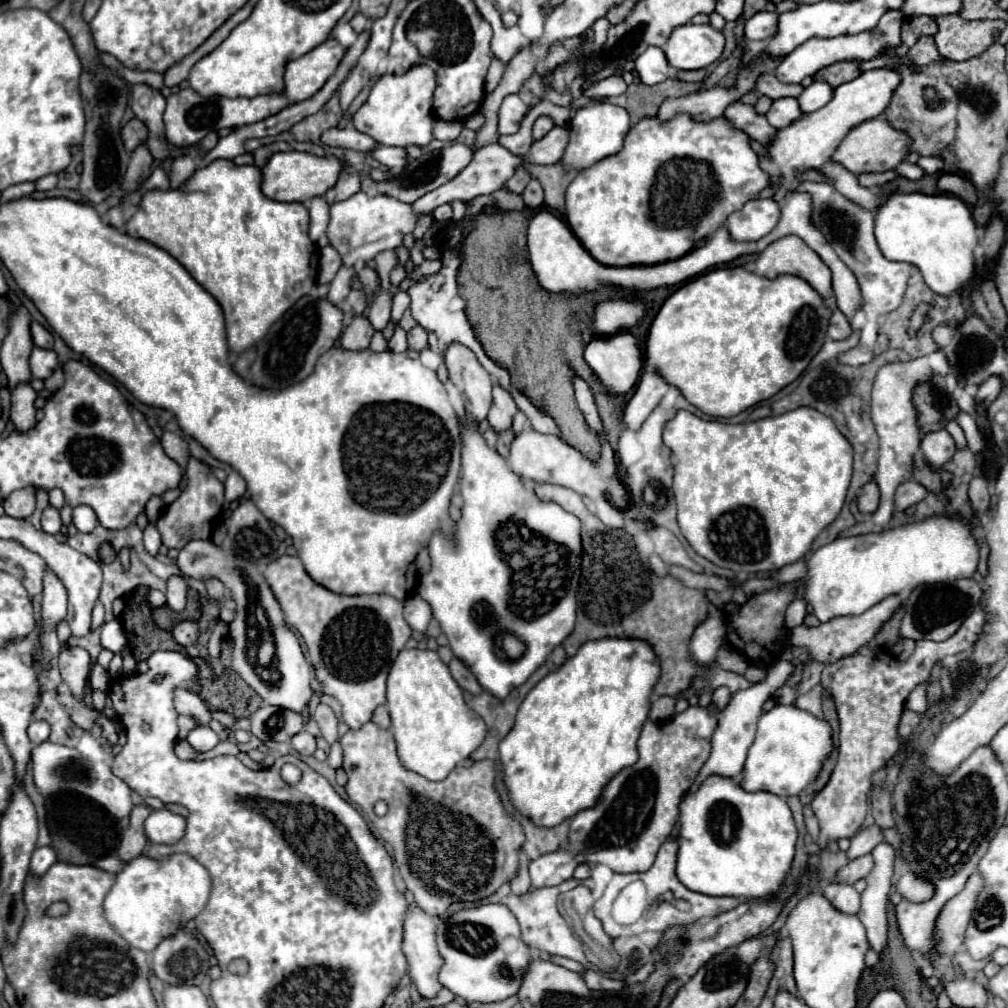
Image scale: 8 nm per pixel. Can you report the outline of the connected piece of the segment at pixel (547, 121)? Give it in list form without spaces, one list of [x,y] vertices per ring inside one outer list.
[[[539,116],[539,118],[535,120],[535,124],[533,124],[533,140],[541,140],[553,126],[555,126],[555,124],[553,124],[551,118]]]

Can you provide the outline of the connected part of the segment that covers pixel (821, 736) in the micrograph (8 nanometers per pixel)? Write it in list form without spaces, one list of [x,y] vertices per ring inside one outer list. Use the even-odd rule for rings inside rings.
[[[777,704],[757,722],[755,740],[745,760],[745,778],[741,782],[747,792],[771,792],[781,798],[797,796],[821,772],[823,762],[833,750],[831,726],[825,718],[817,718],[793,704]]]

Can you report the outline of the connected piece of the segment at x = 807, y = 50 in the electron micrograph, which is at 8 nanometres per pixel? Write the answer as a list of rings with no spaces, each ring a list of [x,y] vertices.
[[[889,10],[881,16],[879,24],[873,30],[861,32],[861,34],[845,34],[845,36],[837,36],[837,38],[809,38],[809,42],[803,42],[801,46],[797,46],[797,50],[793,50],[791,54],[787,54],[783,58],[783,62],[779,64],[779,68],[775,70],[775,76],[781,82],[787,84],[799,84],[805,76],[813,76],[819,70],[823,70],[825,66],[831,66],[835,62],[865,62],[871,60],[875,56],[881,56],[897,46],[901,46],[901,22],[903,22],[903,14],[901,10]]]

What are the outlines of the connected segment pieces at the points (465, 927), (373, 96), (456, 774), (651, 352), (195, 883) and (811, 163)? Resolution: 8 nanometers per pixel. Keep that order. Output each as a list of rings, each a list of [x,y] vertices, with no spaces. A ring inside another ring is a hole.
[[[483,904],[477,908],[465,908],[451,914],[447,920],[437,924],[437,950],[443,958],[439,970],[439,982],[451,990],[455,996],[461,996],[465,1002],[501,1002],[517,994],[521,978],[531,964],[529,948],[521,940],[521,930],[517,918],[505,904]]]
[[[423,64],[413,66],[403,76],[385,74],[371,88],[367,102],[355,112],[351,120],[353,128],[363,134],[369,134],[379,144],[385,144],[385,146],[401,146],[401,148],[411,144],[427,146],[433,140],[433,134],[431,134],[433,90],[435,90],[435,72],[429,66],[423,66]]]
[[[373,722],[365,724],[363,728],[359,730],[349,730],[343,738],[341,738],[341,746],[343,746],[343,770],[347,772],[349,776],[349,782],[345,784],[345,790],[347,790],[347,796],[349,802],[357,808],[357,811],[365,819],[369,829],[375,838],[383,844],[383,847],[387,850],[389,856],[391,856],[393,862],[393,882],[398,885],[398,882],[405,882],[406,889],[411,890],[413,896],[415,896],[415,902],[427,912],[427,914],[433,914],[433,916],[441,916],[447,906],[451,902],[477,902],[477,900],[483,900],[487,898],[489,894],[493,894],[495,890],[499,890],[499,886],[505,882],[505,880],[511,880],[515,874],[517,874],[517,866],[519,866],[519,850],[521,850],[521,844],[525,840],[525,834],[523,834],[523,828],[519,822],[515,822],[503,808],[501,800],[499,800],[499,794],[495,792],[495,766],[493,762],[489,760],[481,760],[481,762],[473,762],[471,768],[463,768],[463,766],[457,766],[445,780],[439,780],[439,782],[431,782],[419,774],[413,774],[411,770],[403,770],[401,766],[401,760],[397,756],[397,746],[395,746],[395,740],[393,740],[393,734],[391,730],[383,730],[379,726],[375,726]],[[377,800],[383,800],[387,802],[389,806],[389,814],[385,814],[383,818],[375,816],[373,812],[373,806]]]
[[[741,266],[715,268],[683,284],[665,300],[649,328],[645,370],[657,370],[665,382],[679,388],[687,402],[703,414],[713,418],[737,416],[777,394],[807,368],[825,342],[829,318],[831,310],[825,306],[823,298],[799,276],[785,274],[767,280]]]
[[[141,854],[117,874],[113,888],[105,896],[103,910],[121,938],[143,952],[153,952],[163,938],[185,928],[205,908],[209,890],[209,872],[191,854],[171,854],[161,860]]]
[[[891,68],[863,72],[855,80],[835,88],[833,100],[829,104],[825,104],[823,108],[819,108],[815,112],[815,118],[799,118],[791,126],[779,130],[775,136],[775,142],[767,148],[769,154],[765,158],[761,158],[761,168],[769,172],[771,184],[781,180],[781,188],[775,194],[775,200],[777,202],[783,200],[793,190],[795,172],[813,170],[813,168],[823,166],[833,156],[833,152],[837,150],[837,146],[841,144],[841,140],[847,136],[847,132],[851,128],[883,114],[883,110],[891,102],[895,88],[899,86],[899,82],[901,82],[899,72],[891,70]]]

